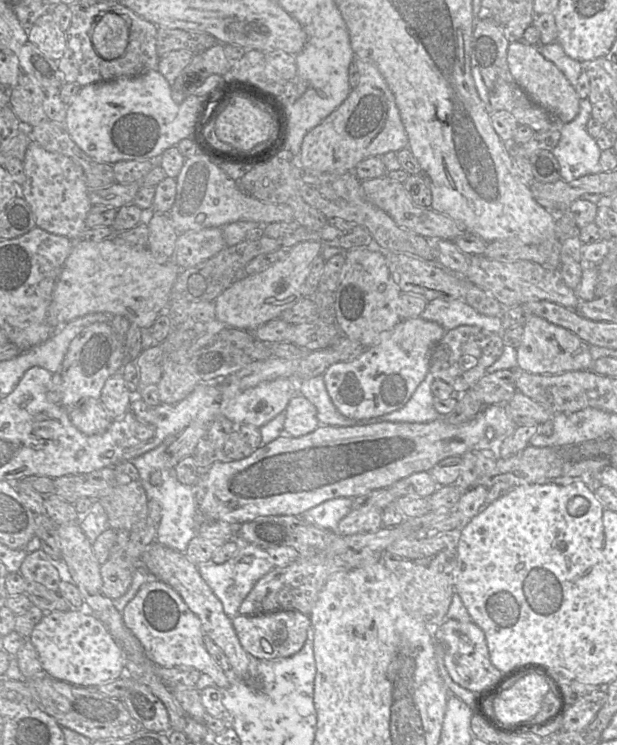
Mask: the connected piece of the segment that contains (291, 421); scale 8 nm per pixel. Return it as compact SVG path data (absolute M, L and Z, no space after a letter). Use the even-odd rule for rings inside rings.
M296 394L285 409L284 434L291 437L307 435L320 426L316 407L303 395Z

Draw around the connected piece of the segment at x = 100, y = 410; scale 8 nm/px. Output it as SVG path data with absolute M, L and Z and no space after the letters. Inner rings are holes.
M89 398L81 406L65 410L71 423L85 435L96 435L104 432L114 420L100 398Z

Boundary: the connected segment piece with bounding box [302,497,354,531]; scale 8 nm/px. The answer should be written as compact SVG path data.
M350 497L327 500L302 515L318 527L336 531L338 523L351 511L353 500Z

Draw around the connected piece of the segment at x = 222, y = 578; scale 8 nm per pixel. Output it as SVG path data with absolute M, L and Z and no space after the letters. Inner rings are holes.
M243 544L235 557L223 564L210 562L197 566L201 577L222 602L224 612L231 619L239 615L242 602L258 580L274 568L266 550L254 544Z

